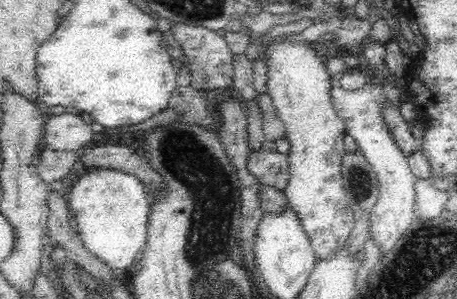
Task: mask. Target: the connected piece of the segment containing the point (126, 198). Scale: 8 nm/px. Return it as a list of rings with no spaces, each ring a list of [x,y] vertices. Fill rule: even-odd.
[[[90,169],[66,193],[83,250],[88,251],[115,274],[129,269],[138,260],[146,244],[147,226],[151,212],[150,196],[145,184],[133,174],[117,169]]]

